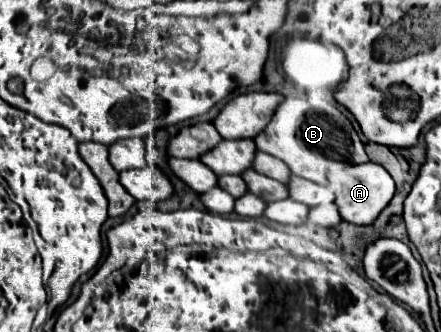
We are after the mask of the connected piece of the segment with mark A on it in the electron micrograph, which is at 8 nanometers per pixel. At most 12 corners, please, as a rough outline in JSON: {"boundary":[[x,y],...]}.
{"boundary":[[374,162],[342,164],[328,182],[342,220],[372,224],[396,190]]}

